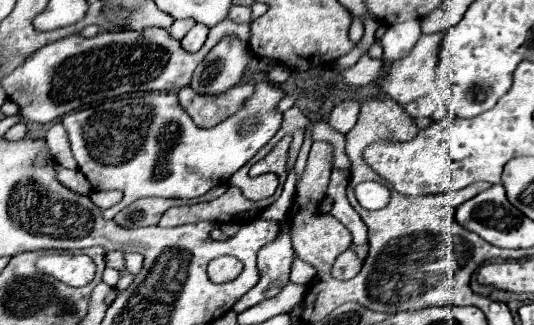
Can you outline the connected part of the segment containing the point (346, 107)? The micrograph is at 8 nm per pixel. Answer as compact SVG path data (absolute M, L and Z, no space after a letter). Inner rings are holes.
M356 100L342 102L342 104L338 104L338 106L332 110L328 124L334 126L338 132L348 134L348 132L354 128L354 124L356 124L358 114L360 114L360 104L358 104Z

